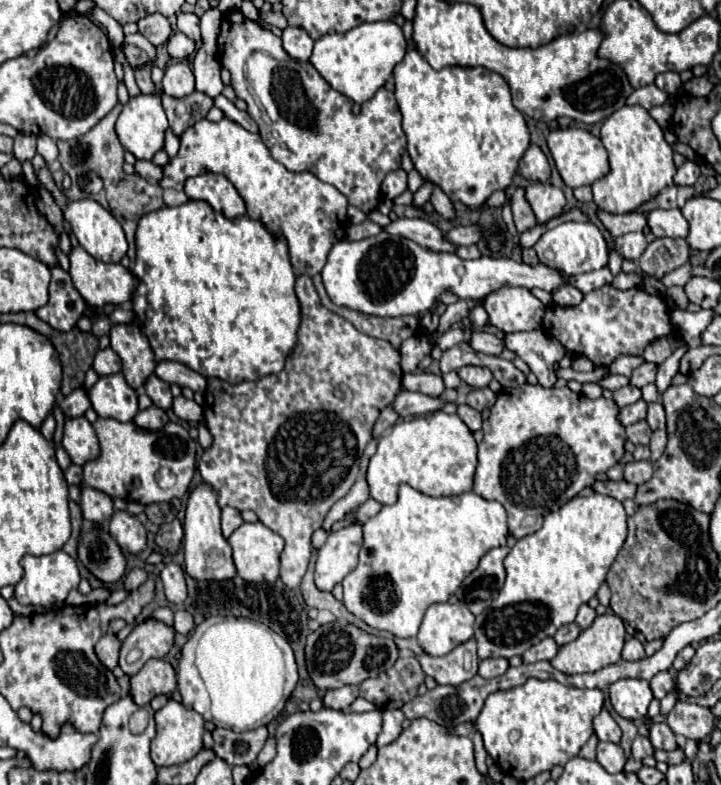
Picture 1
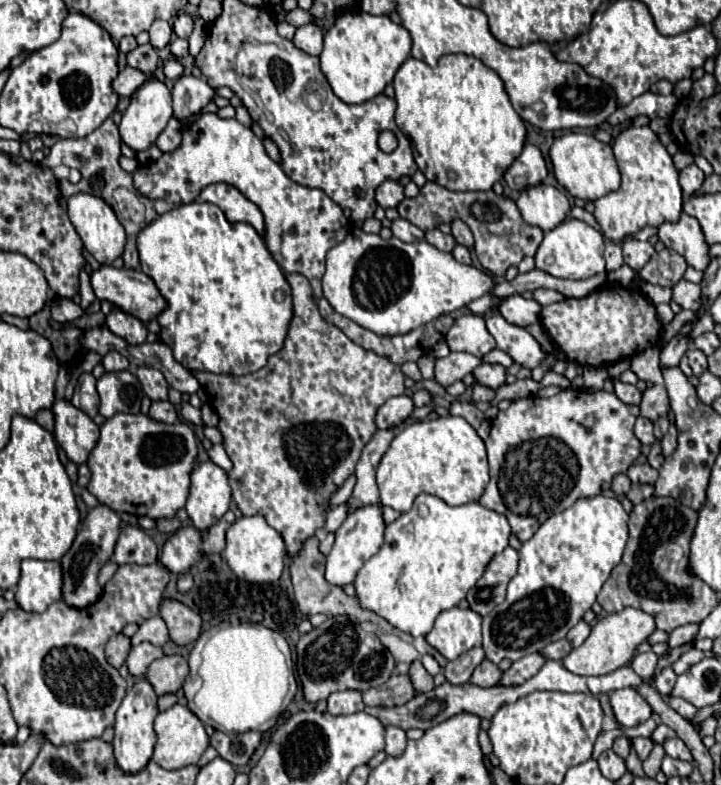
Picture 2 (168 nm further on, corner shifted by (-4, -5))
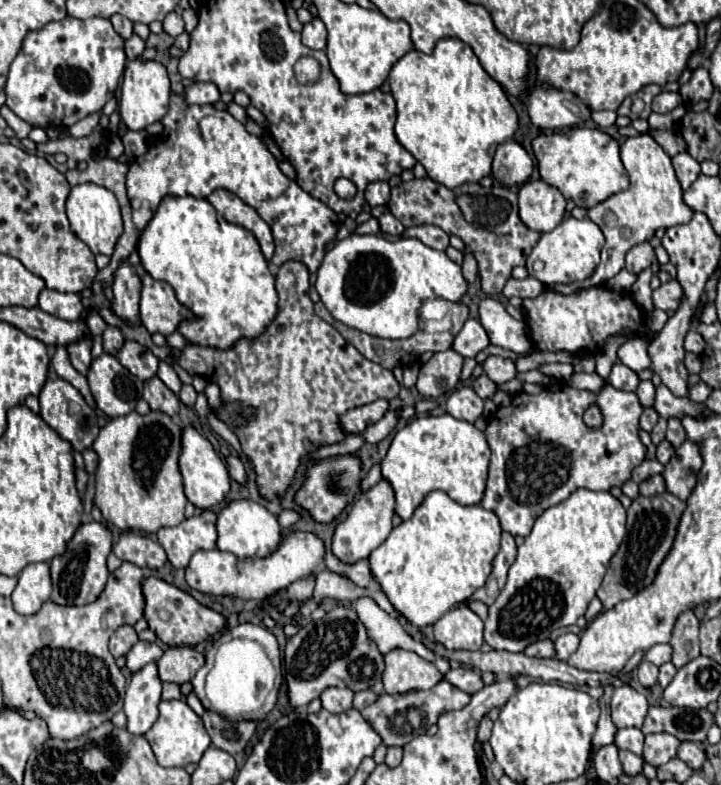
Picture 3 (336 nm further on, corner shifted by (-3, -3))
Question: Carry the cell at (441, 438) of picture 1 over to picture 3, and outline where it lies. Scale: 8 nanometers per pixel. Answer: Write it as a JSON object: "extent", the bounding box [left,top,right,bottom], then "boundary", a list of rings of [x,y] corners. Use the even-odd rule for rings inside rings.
{"extent":[380,413,490,519],"boundary":[[[446,413],[446,415],[438,415],[438,417],[416,417],[406,427],[402,427],[394,435],[394,439],[390,443],[390,449],[388,449],[386,457],[382,459],[380,467],[382,467],[382,477],[390,483],[392,491],[394,491],[396,513],[402,519],[410,519],[414,509],[434,489],[440,489],[440,491],[448,493],[460,505],[480,503],[480,499],[484,495],[484,487],[486,487],[488,463],[490,463],[490,447],[486,443],[484,433],[478,431],[472,423],[454,419],[452,415]]]}

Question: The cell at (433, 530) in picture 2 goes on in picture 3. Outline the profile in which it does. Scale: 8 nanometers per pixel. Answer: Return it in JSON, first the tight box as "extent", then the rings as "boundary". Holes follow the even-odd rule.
{"extent":[370,491,502,627],"boundary":[[[432,491],[416,507],[414,515],[394,527],[388,539],[370,553],[370,571],[400,615],[418,627],[434,625],[454,605],[470,599],[472,593],[486,583],[492,569],[492,559],[500,551],[500,535],[502,527],[496,513],[486,511],[480,505],[460,505],[444,491]]]}

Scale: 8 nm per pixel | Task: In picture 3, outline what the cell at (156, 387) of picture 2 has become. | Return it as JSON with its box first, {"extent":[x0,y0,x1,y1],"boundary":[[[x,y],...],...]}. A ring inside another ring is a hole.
{"extent":[118,341,160,381],"boundary":[[[126,341],[122,351],[118,353],[120,363],[132,371],[132,375],[136,375],[142,381],[148,381],[152,377],[158,375],[158,363],[160,359],[152,355],[152,351],[148,351],[146,347],[142,347],[140,343],[134,341]]]}

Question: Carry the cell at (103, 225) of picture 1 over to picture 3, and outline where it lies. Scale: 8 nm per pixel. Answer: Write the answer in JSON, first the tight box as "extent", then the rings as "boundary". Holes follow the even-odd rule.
{"extent":[66,183,122,255],"boundary":[[[84,183],[72,187],[68,199],[66,199],[66,213],[70,219],[72,231],[90,247],[94,255],[104,253],[112,255],[114,247],[122,235],[122,219],[120,219],[120,207],[112,191],[106,187],[94,185],[94,183]]]}

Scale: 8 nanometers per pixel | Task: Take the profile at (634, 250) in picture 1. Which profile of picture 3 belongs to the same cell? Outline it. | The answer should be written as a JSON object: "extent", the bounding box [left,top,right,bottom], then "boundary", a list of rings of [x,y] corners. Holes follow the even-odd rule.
{"extent":[626,241,656,273],"boundary":[[[648,241],[638,243],[636,247],[632,247],[632,249],[626,253],[626,271],[630,271],[630,273],[640,273],[640,271],[648,269],[654,261],[656,261],[656,257],[654,257],[652,245],[650,245]]]}

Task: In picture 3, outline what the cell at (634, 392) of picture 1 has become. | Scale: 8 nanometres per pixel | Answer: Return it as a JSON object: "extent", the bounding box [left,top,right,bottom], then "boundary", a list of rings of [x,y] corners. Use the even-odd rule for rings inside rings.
{"extent":[608,363,640,391],"boundary":[[[616,363],[616,365],[612,367],[612,373],[610,373],[610,377],[608,377],[608,383],[610,383],[612,387],[620,389],[620,391],[636,391],[640,379],[638,379],[638,375],[636,375],[634,371],[630,371],[626,365]]]}

